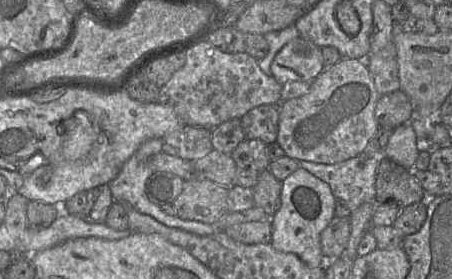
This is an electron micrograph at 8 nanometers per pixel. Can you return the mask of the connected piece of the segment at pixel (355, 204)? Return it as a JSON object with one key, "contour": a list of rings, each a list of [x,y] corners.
{"contour":[[[364,153],[335,164],[318,164],[309,161],[299,161],[302,168],[327,183],[336,199],[345,202],[352,212],[364,203],[375,201],[376,169],[385,158],[384,154],[365,155]]]}

